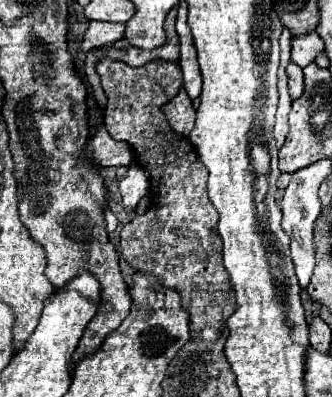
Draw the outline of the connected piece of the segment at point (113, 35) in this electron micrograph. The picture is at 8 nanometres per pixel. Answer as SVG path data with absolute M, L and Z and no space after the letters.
M90 21L86 33L84 33L84 39L80 43L80 59L76 63L84 63L86 59L86 53L94 47L100 47L100 45L106 45L106 43L114 43L118 39L122 39L124 35L124 25L120 23L102 23L102 21Z

